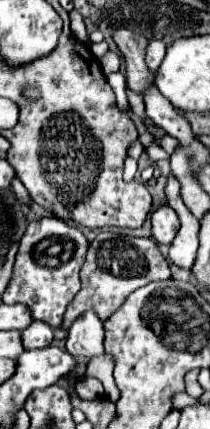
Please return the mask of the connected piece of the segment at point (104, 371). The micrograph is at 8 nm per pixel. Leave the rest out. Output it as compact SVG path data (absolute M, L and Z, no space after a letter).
M104 354L104 358L92 358L90 364L88 364L88 370L86 374L88 376L94 376L98 378L102 384L104 384L104 390L106 390L106 396L110 402L116 402L120 398L120 392L116 390L116 382L112 378L112 356Z

